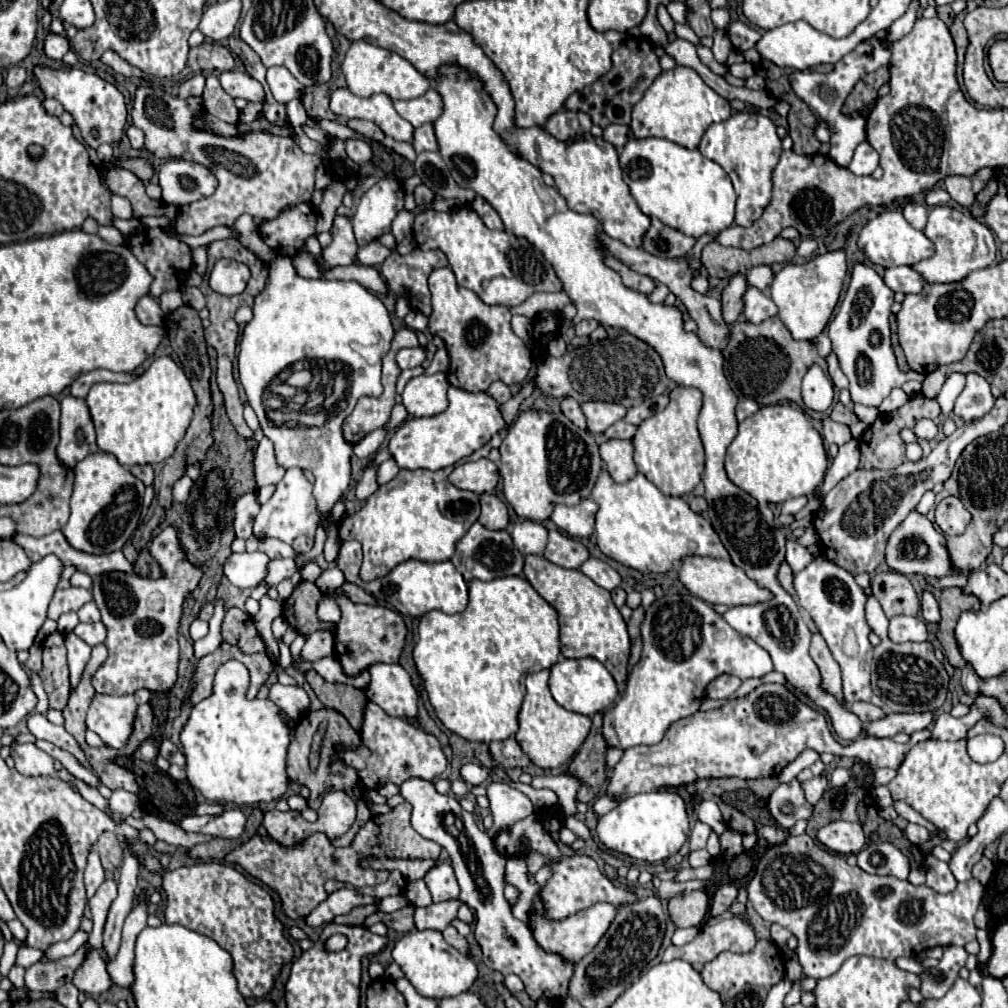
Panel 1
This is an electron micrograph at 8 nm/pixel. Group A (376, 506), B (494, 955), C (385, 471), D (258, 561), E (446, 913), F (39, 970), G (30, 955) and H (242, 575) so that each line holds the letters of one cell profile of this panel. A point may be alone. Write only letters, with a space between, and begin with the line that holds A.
A
B
C
D H
E
F
G

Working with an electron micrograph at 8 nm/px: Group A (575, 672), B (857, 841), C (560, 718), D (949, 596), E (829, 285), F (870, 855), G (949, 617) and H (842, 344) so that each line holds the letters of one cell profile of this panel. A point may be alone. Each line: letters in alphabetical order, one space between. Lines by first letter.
A
B
C
D G
E
F
H

